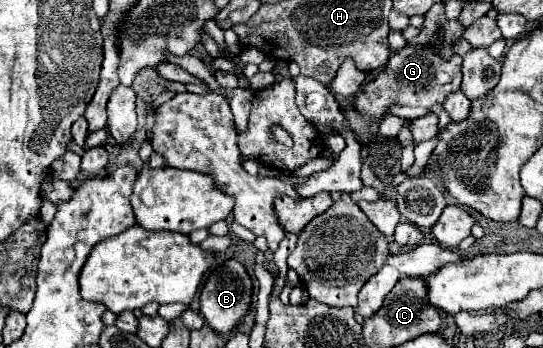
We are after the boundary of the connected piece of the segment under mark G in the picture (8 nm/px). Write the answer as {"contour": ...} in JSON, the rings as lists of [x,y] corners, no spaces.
{"contour":[[[404,46],[398,54],[390,56],[386,68],[364,86],[364,92],[356,94],[354,108],[364,118],[376,118],[390,114],[392,104],[398,106],[420,106],[432,108],[434,104],[444,104],[450,92],[460,90],[462,82],[462,56],[452,56],[450,60],[442,60],[434,56],[430,46]]]}

